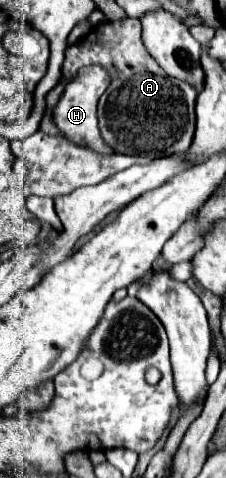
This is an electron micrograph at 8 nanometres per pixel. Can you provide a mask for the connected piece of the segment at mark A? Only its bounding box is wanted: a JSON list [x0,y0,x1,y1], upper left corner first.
[47,17,197,159]

